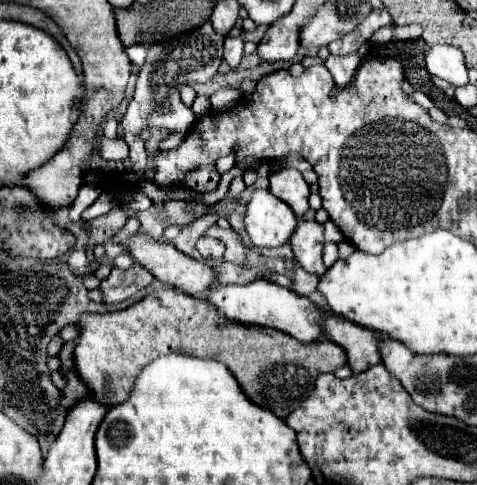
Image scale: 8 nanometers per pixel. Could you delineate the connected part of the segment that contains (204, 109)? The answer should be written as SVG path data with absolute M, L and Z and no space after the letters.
M198 95L196 101L194 101L194 105L192 105L192 111L196 113L196 117L202 117L202 115L208 113L210 109L212 109L212 105L210 105L210 97L206 97L206 95Z

